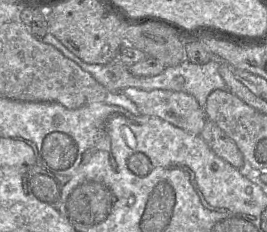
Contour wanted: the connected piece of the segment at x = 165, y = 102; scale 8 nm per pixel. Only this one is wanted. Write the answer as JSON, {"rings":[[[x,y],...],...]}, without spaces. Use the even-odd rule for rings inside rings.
{"rings":[[[125,88],[121,93],[145,116],[158,117],[191,135],[200,135],[206,122],[197,100],[184,92]]]}

